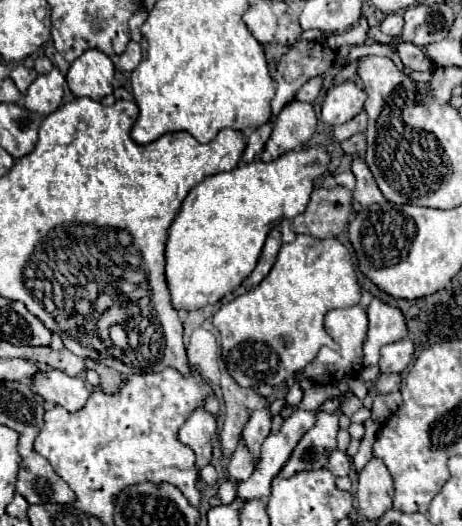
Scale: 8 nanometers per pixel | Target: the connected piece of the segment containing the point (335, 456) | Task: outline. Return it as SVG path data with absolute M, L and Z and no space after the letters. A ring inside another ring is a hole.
M333 451L333 453L329 455L329 465L327 465L327 469L329 469L335 477L347 475L347 473L349 473L349 467L351 467L349 457L347 457L343 451Z

